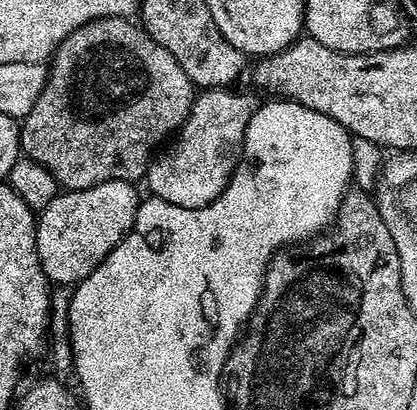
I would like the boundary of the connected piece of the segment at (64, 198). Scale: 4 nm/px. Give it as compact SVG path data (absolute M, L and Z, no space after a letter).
M106 181L97 187L89 187L88 189L72 189L70 191L60 192L45 206L45 208L43 208L43 210L38 214L35 222L35 242L37 243L39 266L41 266L45 271L48 281L54 283L56 286L70 285L74 287L78 285L80 281L84 281L85 278L87 278L88 275L90 275L91 272L94 271L94 269L127 238L127 232L129 232L133 227L135 216L137 215L137 211L141 204L141 196L139 197L139 193L135 189L138 188L129 181Z

